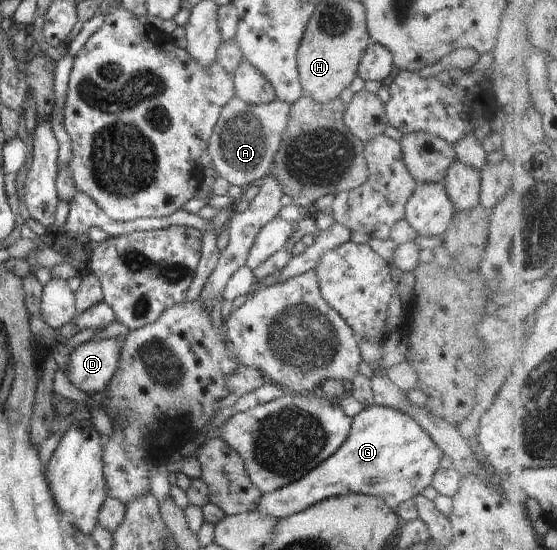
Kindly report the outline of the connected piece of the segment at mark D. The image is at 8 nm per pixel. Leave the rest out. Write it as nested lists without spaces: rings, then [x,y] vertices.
[[[114,337],[72,347],[67,373],[70,384],[86,394],[104,391],[118,368],[122,347]]]

